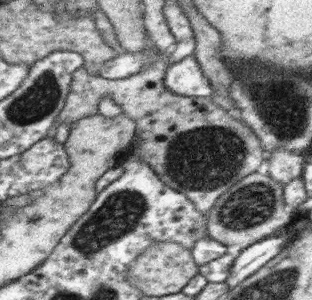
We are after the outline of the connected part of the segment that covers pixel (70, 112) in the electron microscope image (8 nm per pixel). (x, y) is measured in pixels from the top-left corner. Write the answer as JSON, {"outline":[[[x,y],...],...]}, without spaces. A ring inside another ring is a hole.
{"outline":[[[158,56],[150,58],[138,74],[122,80],[102,80],[80,68],[72,74],[70,96],[58,120],[70,126],[76,120],[98,116],[100,102],[110,100],[126,118],[138,122],[134,158],[146,162],[166,186],[186,194],[198,212],[206,216],[228,188],[248,178],[262,162],[260,140],[244,122],[234,122],[210,98],[186,98],[166,92],[162,86],[164,74],[166,62]]]}

